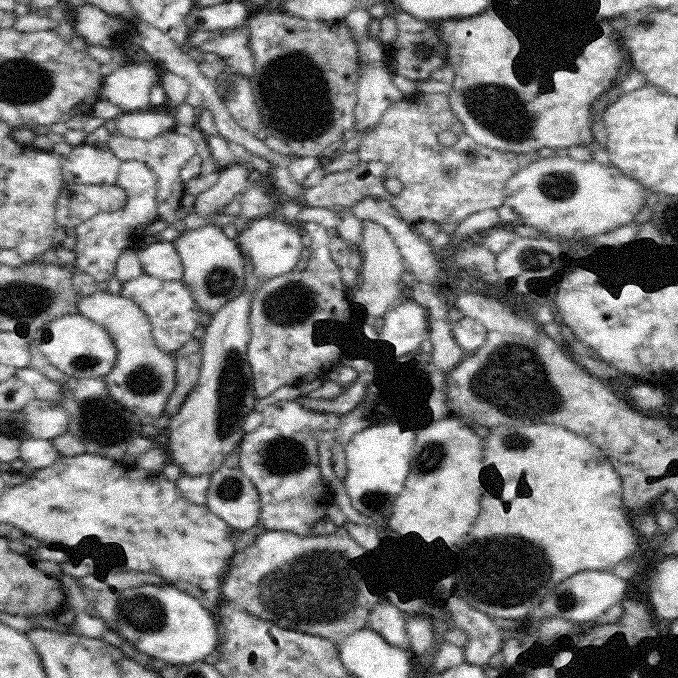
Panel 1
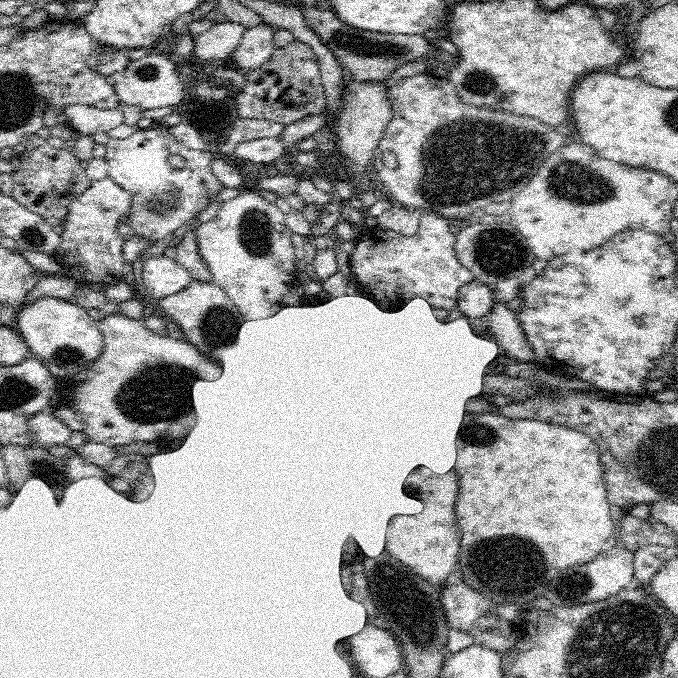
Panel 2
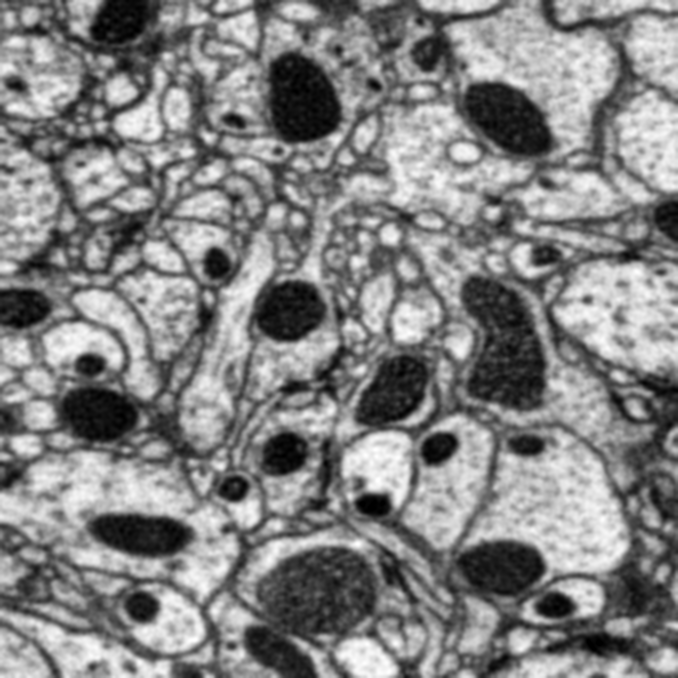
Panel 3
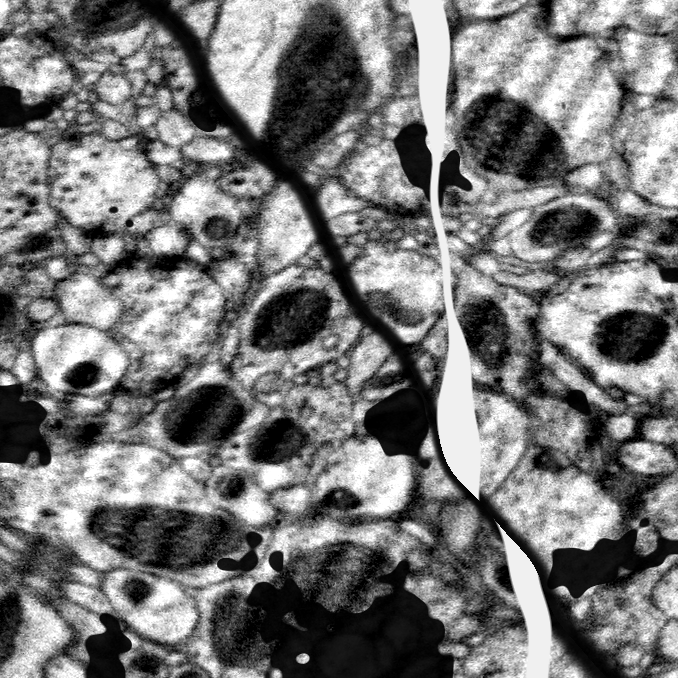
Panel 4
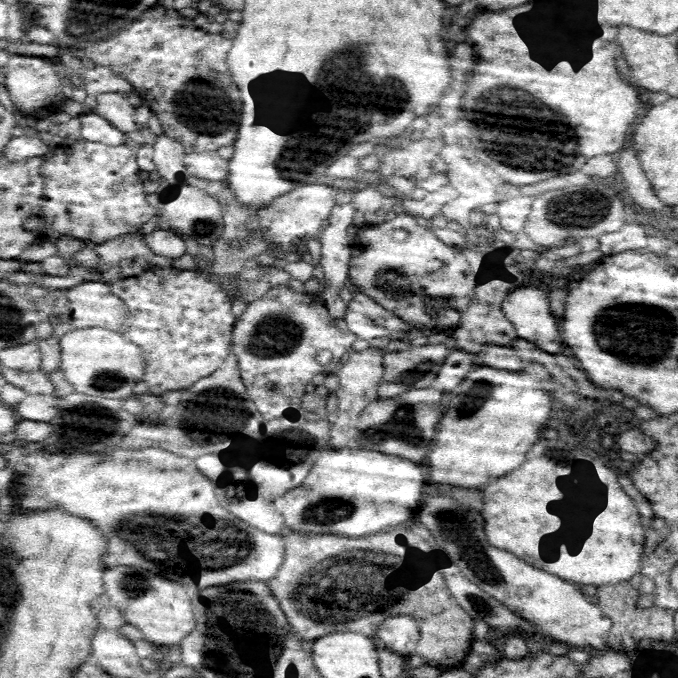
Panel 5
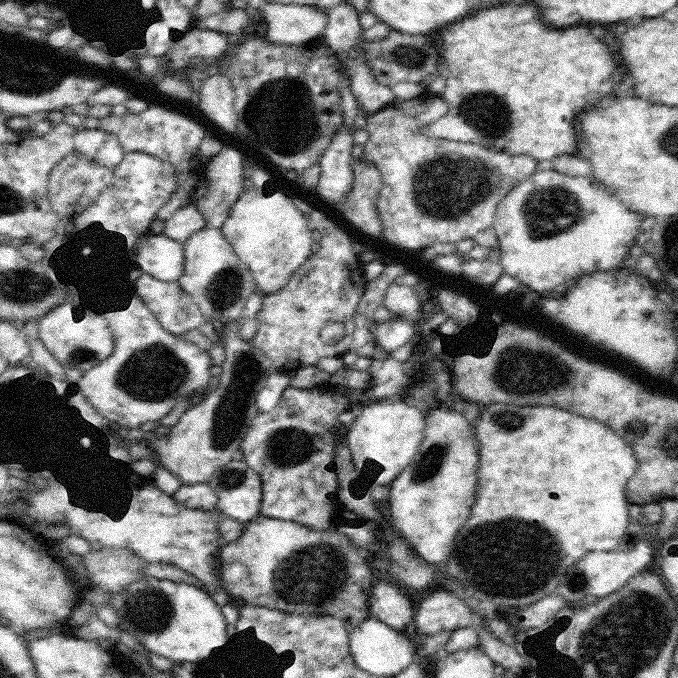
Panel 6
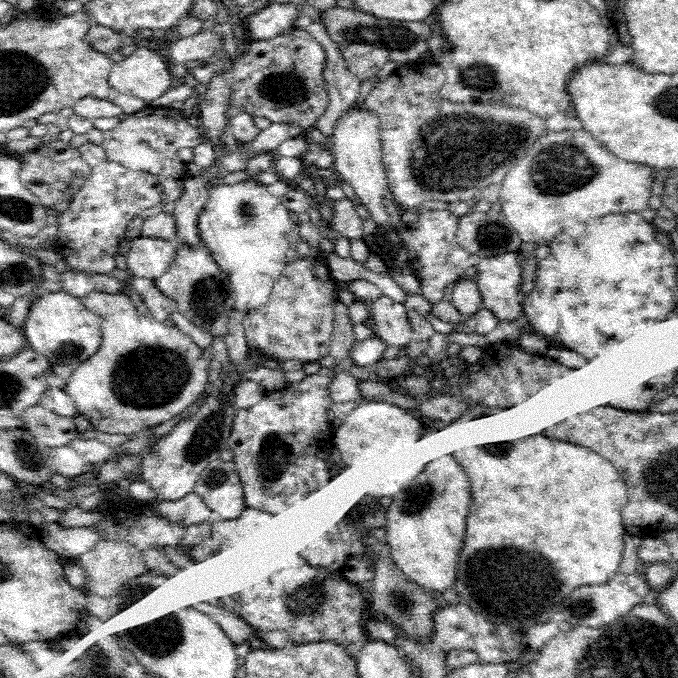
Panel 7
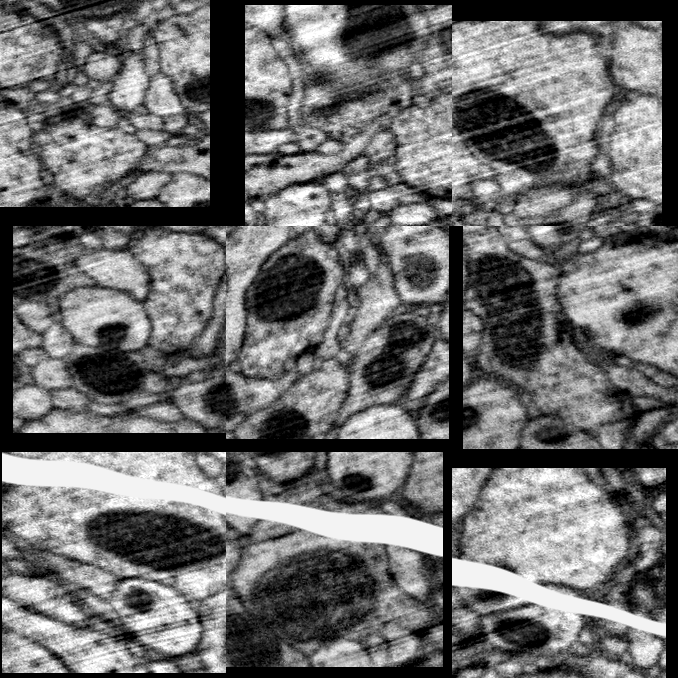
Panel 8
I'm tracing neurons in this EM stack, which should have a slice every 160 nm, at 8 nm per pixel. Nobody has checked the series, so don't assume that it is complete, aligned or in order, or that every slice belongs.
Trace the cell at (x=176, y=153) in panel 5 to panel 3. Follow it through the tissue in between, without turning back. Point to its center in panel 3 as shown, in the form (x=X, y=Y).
(x=177, y=104)

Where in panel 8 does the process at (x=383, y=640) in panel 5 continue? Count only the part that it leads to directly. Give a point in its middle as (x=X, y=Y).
(x=404, y=646)

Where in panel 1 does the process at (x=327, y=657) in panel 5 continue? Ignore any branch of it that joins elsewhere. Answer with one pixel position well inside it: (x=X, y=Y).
(x=367, y=655)

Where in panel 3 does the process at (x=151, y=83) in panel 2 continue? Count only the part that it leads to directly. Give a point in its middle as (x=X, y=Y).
(x=121, y=92)

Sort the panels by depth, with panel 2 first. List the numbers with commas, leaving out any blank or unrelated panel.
2, 7, 6, 1, 3, 8, 4, 5

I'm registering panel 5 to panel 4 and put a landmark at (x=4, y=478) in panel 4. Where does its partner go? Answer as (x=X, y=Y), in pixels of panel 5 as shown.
(x=21, y=477)

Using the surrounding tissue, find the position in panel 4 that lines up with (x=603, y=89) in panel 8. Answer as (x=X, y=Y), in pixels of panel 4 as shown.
(x=610, y=91)

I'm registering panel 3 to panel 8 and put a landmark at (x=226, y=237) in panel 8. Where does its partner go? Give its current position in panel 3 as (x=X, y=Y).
(x=225, y=270)

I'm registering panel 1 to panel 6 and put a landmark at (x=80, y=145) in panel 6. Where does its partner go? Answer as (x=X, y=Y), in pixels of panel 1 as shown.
(x=72, y=161)

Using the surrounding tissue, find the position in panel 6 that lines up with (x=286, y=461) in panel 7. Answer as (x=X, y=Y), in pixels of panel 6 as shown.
(x=300, y=463)

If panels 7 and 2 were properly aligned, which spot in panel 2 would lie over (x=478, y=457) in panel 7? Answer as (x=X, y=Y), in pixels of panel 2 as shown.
(x=473, y=447)

